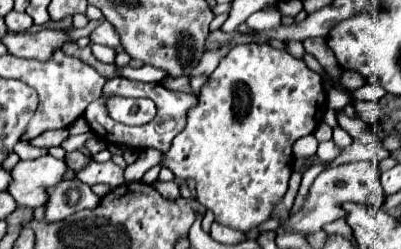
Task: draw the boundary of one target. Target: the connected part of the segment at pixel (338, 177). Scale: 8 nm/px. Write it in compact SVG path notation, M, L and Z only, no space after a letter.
M358 161L358 163L348 163L348 165L340 165L340 167L332 167L332 169L324 169L312 183L308 199L304 203L304 209L300 213L296 213L290 221L288 227L294 231L302 231L302 233L312 233L322 229L324 223L330 223L338 217L344 217L344 211L340 211L340 205L346 201L354 201L354 203L366 203L366 205L374 205L374 207L382 207L384 203L384 191L380 187L380 171L366 161Z

